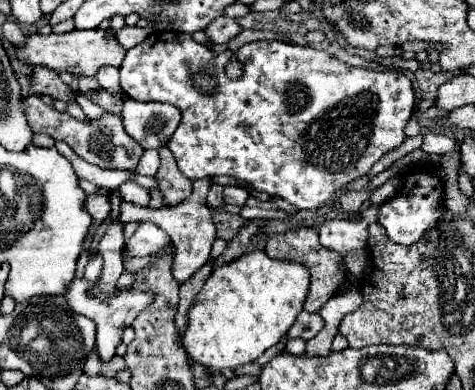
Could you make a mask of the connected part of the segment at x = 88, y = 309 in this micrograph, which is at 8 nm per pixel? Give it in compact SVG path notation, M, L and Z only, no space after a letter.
M74 279L70 283L70 289L66 293L66 299L70 303L70 307L80 313L80 315L86 315L90 317L94 323L96 323L96 329L98 329L98 335L96 335L96 349L100 353L100 357L104 361L112 359L114 357L114 349L116 345L122 341L122 329L126 325L130 325L134 321L134 317L146 307L150 305L152 301L152 295L150 293L142 293L142 291L118 291L116 295L112 297L106 297L104 293L100 293L100 289L88 281L88 279Z

